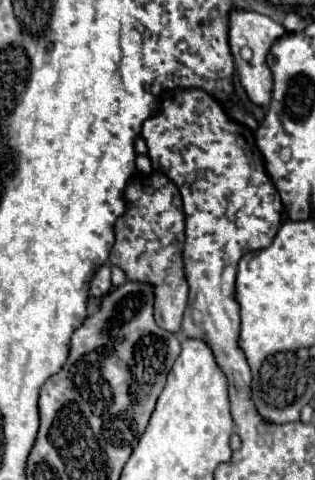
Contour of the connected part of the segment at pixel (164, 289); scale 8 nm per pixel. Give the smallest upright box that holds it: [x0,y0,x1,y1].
[109,172,189,334]

